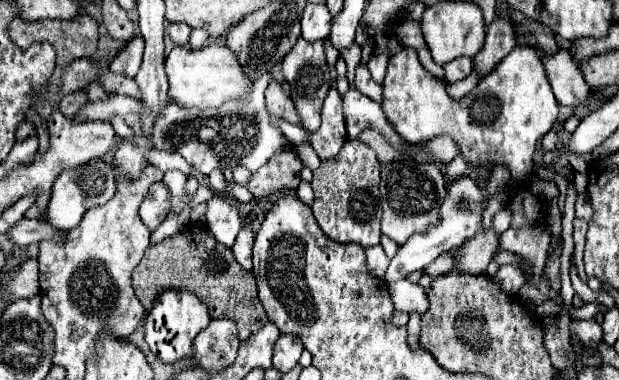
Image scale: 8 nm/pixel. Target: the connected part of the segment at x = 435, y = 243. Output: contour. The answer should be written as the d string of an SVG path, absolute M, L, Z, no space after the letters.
M458 178L448 186L448 196L444 200L444 206L440 208L440 218L442 224L438 228L428 230L428 234L414 234L408 238L406 244L402 244L396 252L396 256L390 260L388 272L386 272L386 282L394 282L400 278L408 278L416 270L424 270L430 262L434 262L442 252L454 250L462 246L472 234L476 234L480 222L482 222L482 202L484 202L484 192L478 188L478 184L470 178Z

